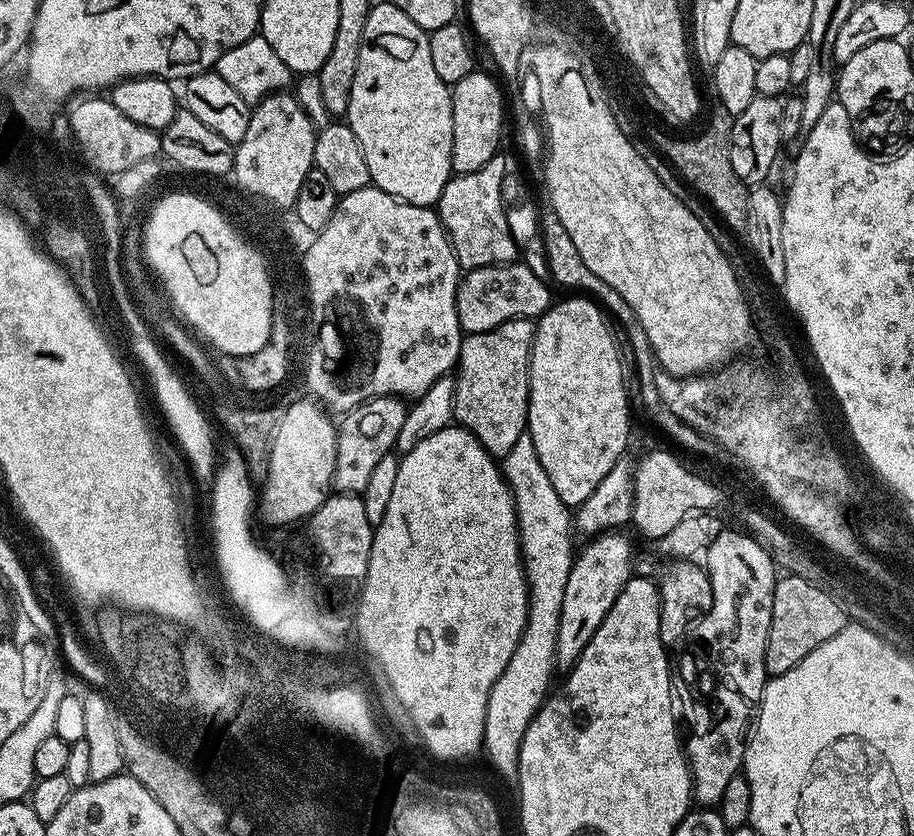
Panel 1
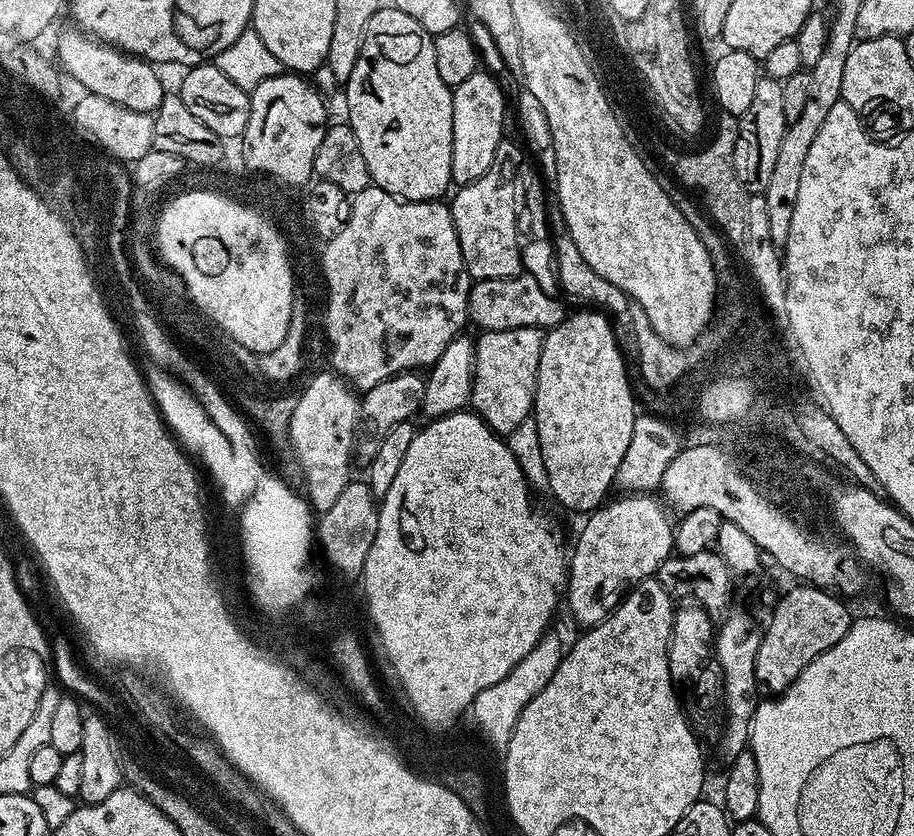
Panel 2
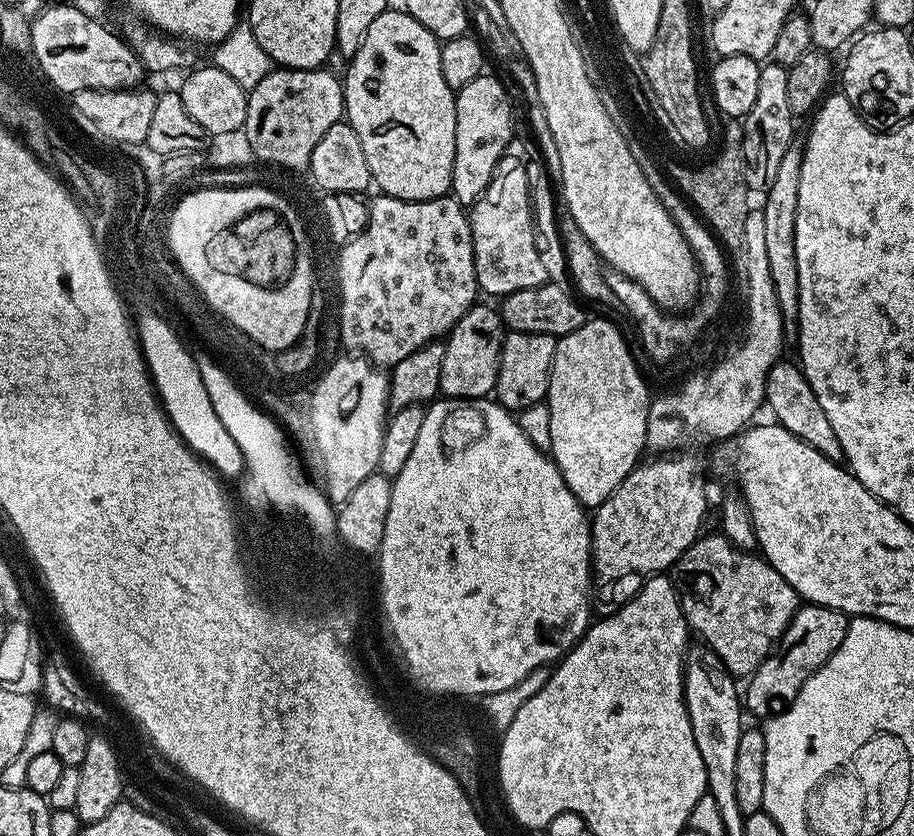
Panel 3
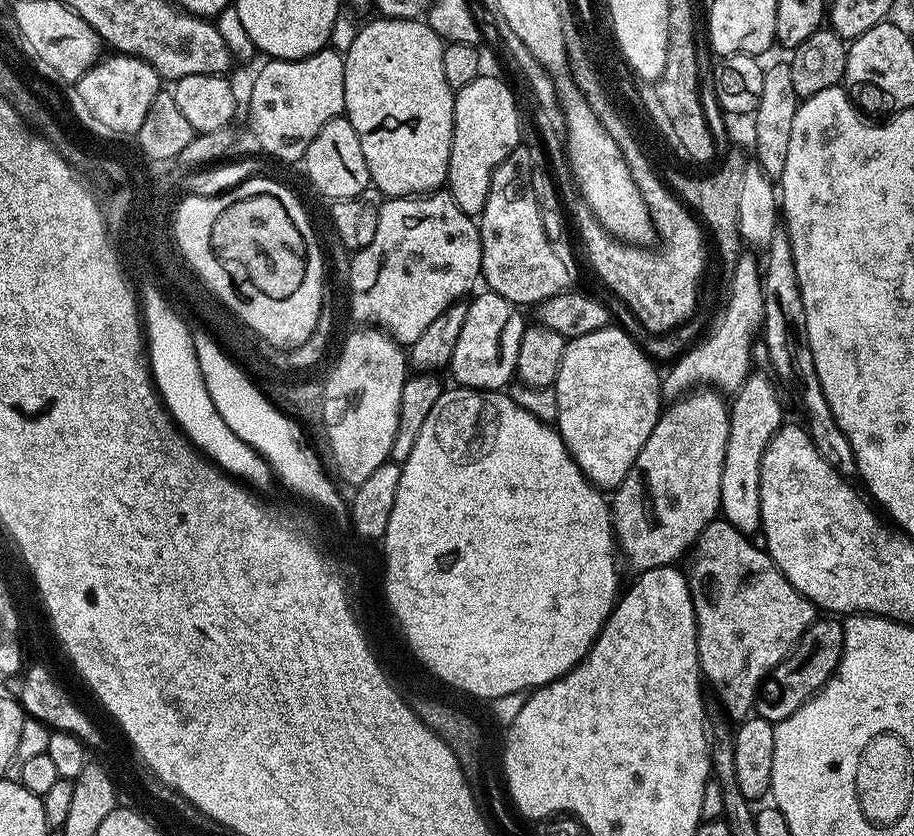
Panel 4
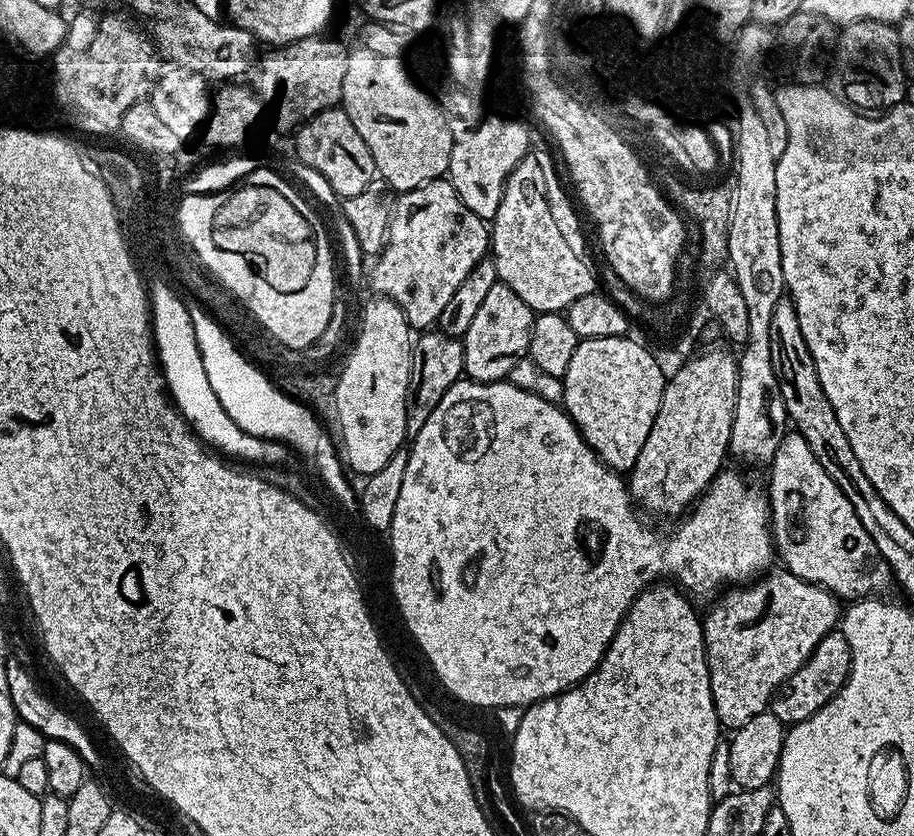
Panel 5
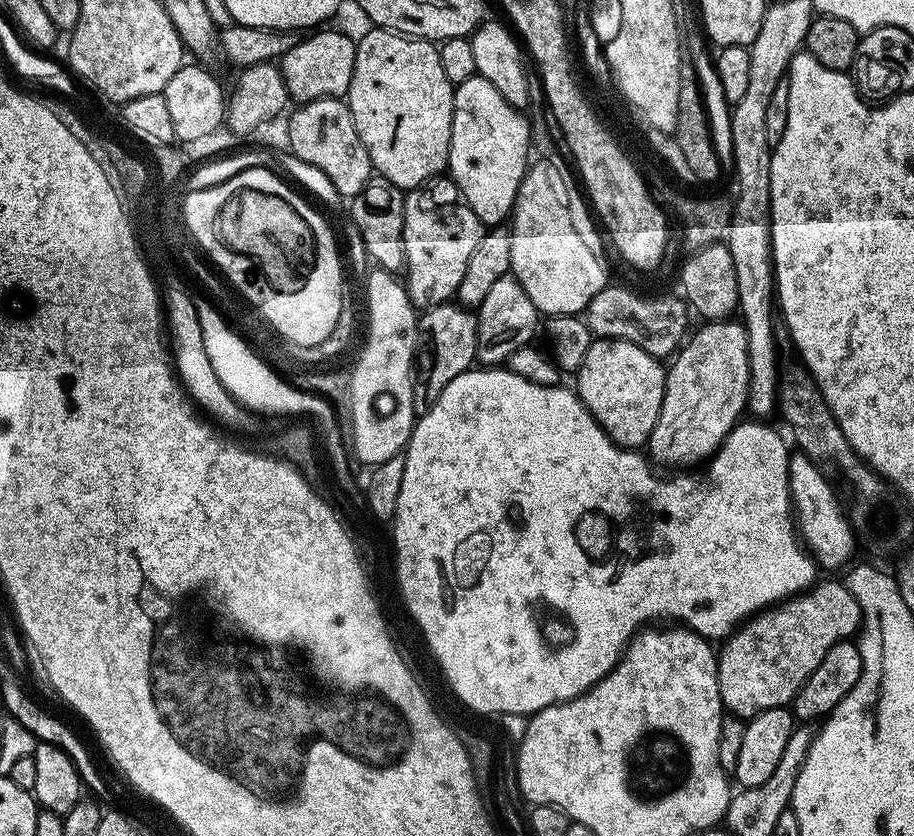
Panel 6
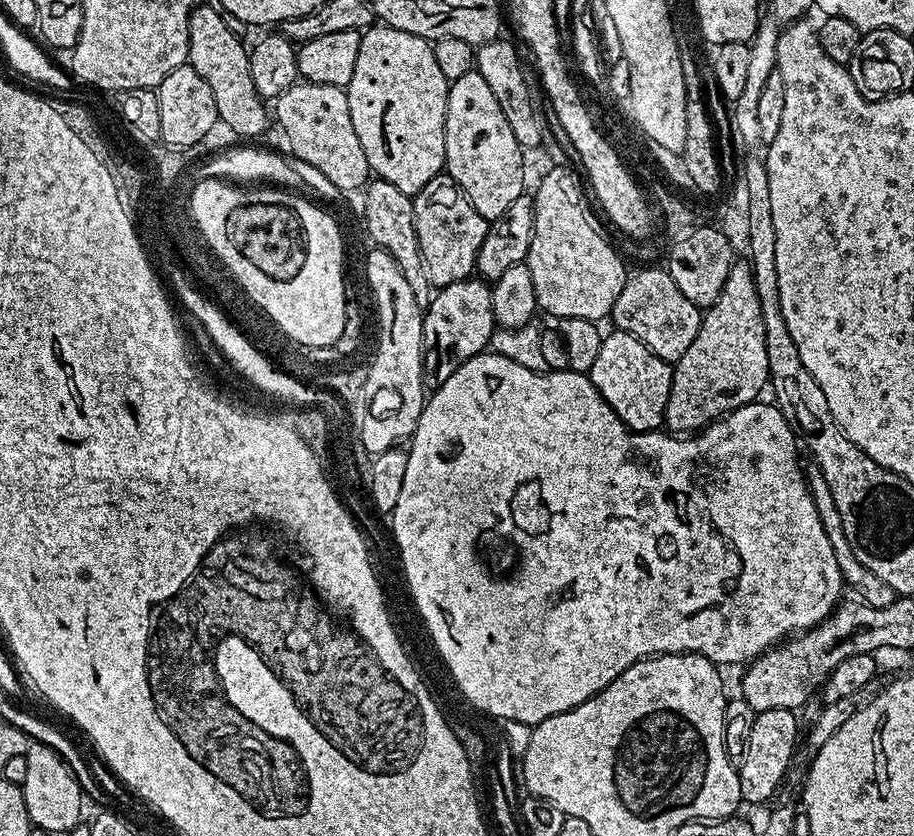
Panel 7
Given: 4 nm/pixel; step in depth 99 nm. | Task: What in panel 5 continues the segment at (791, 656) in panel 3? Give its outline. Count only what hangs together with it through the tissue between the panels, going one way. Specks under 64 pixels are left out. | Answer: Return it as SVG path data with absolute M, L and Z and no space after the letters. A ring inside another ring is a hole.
M843 631L828 632L826 638L822 638L822 642L814 646L810 658L806 658L806 662L798 666L798 670L794 670L794 674L790 674L790 678L786 678L786 682L782 682L782 686L777 688L770 705L774 718L778 718L778 722L785 726L806 722L806 718L818 714L818 710L822 710L826 702L830 702L840 693L842 686L848 681L851 669L850 642L846 642Z

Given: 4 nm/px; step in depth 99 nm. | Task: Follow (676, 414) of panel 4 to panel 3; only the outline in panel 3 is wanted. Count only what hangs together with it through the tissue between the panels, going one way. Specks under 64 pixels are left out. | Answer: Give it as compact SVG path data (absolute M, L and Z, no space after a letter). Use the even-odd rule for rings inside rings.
M688 450L679 454L664 454L652 461L641 462L595 509L592 521L592 563L594 565L594 592L604 604L612 599L623 601L633 591L635 576L647 578L669 571L695 540L700 539L704 515L708 512L708 492L704 489L704 468L700 460Z

